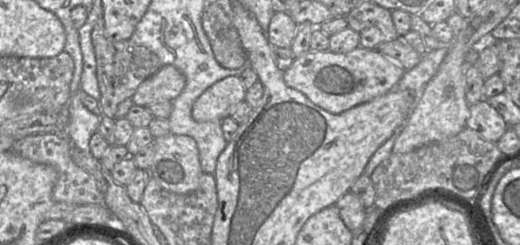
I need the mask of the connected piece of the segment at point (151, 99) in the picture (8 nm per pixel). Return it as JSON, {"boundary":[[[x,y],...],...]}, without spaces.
{"boundary":[[[163,65],[155,74],[143,81],[132,100],[135,105],[149,107],[161,101],[174,101],[186,85],[184,74],[172,65]]]}

